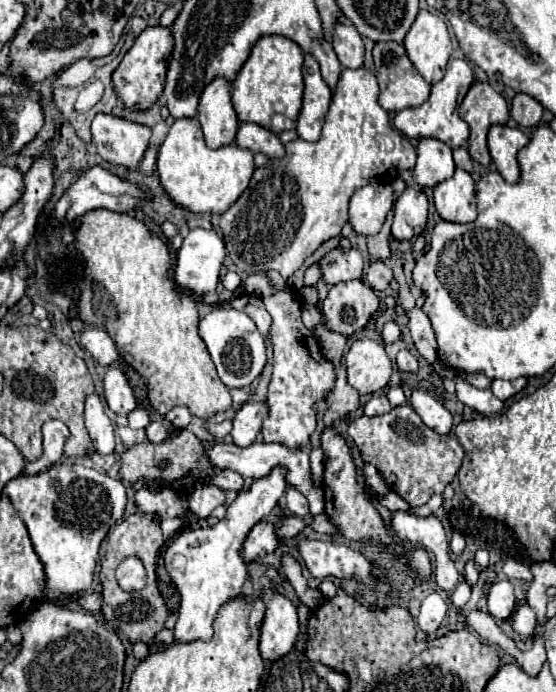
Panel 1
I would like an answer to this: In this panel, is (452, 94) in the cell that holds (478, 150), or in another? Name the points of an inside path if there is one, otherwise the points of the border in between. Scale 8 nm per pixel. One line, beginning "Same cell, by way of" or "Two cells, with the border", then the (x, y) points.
Two cells, with the border (467, 147), (470, 127), (465, 120), (460, 118), (458, 108), (464, 101), (468, 90), (477, 81)

